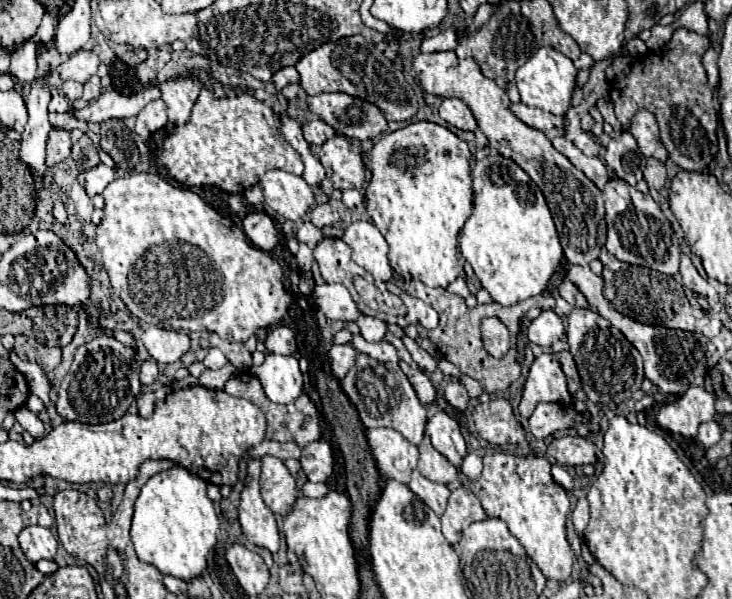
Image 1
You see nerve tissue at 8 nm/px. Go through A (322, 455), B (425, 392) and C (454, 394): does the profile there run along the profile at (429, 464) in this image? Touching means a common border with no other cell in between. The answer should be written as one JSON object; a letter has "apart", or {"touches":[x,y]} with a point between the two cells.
{"A":"apart","B":"apart","C":"apart"}

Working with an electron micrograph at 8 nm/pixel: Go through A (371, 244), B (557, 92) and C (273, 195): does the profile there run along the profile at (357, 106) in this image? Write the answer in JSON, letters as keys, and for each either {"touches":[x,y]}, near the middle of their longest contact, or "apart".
{"A":"apart","B":"apart","C":"apart"}

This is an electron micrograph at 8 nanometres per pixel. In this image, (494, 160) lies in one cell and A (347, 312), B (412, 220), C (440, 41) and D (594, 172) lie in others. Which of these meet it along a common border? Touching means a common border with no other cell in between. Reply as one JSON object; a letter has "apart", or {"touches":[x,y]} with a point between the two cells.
{"A":"apart","B":{"touches":[468,217]},"C":"apart","D":"apart"}

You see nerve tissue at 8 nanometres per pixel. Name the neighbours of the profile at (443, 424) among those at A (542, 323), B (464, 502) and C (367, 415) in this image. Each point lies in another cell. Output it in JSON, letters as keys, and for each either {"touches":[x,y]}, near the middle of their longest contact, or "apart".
{"A":"apart","B":"apart","C":{"touches":[424,425]}}

